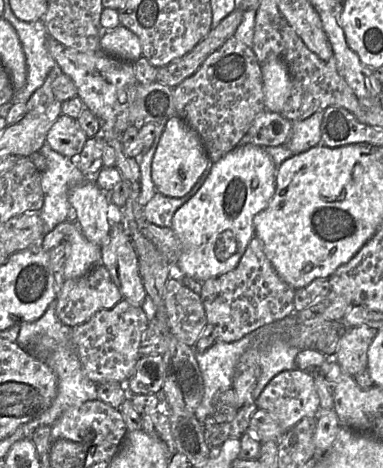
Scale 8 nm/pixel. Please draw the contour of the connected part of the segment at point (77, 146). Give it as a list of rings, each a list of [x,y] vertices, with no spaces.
[[[60,115],[46,136],[46,145],[55,152],[75,159],[82,151],[88,136],[80,127],[77,119]]]

